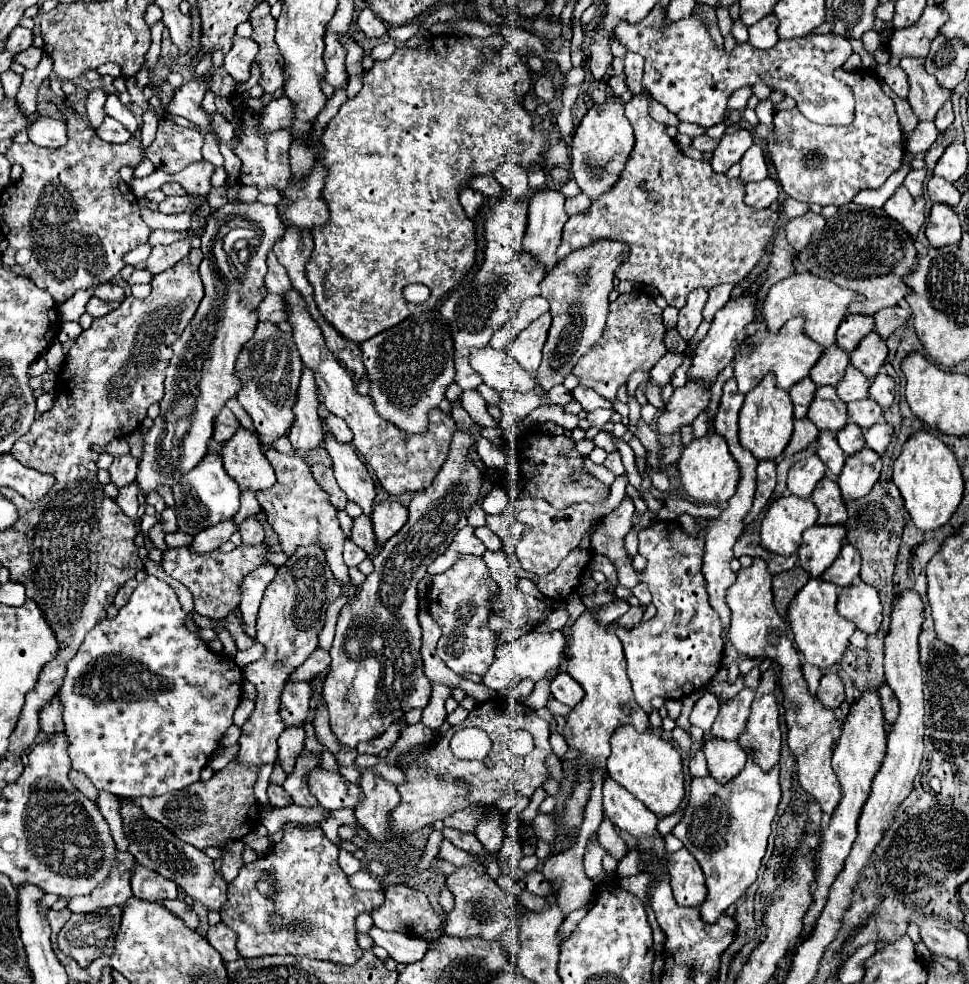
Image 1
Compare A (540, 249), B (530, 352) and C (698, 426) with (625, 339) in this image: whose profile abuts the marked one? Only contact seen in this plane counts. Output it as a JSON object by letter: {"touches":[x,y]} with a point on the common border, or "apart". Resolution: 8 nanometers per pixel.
{"A":"apart","B":"apart","C":"apart"}

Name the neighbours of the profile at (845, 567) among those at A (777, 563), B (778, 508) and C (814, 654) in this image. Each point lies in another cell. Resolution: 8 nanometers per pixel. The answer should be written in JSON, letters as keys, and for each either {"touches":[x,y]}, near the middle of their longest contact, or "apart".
{"A":"apart","B":"apart","C":{"touches":[830,582]}}

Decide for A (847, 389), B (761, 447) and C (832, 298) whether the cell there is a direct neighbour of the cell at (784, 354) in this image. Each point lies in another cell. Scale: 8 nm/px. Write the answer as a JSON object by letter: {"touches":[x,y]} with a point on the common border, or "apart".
{"A":"apart","B":{"touches":[774,383]},"C":{"touches":[802,330]}}

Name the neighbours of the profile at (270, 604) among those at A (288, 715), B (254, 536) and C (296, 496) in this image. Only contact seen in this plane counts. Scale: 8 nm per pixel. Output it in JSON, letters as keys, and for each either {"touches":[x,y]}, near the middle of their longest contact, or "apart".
{"A":{"touches":[280,705]},"B":"apart","C":{"touches":[332,576]}}

